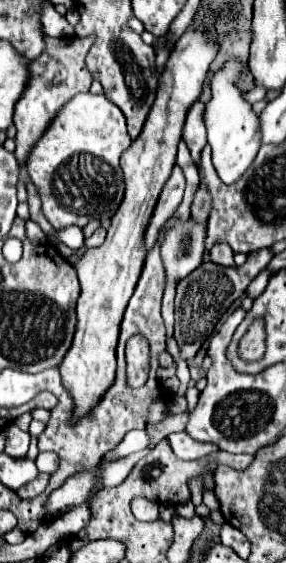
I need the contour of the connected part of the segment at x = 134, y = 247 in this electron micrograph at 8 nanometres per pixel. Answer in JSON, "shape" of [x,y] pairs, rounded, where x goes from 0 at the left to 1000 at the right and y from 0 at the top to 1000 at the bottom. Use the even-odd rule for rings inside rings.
{"shape":[[[647,55],[577,115],[549,176],[528,190],[514,218],[493,240],[458,254],[458,261],[423,279],[423,300],[437,314],[437,346],[388,385],[388,403],[360,435],[304,442],[283,464],[262,471],[283,524],[269,535],[269,581],[248,620],[213,645],[213,666],[227,691],[262,709],[262,741],[297,737],[367,698],[367,687],[402,673],[402,616],[416,602],[416,574],[444,535],[465,524],[472,503],[500,478],[500,403],[528,385],[528,368],[591,318],[612,293],[619,254],[633,247],[633,229],[647,201],[696,176],[717,130],[752,105],[759,91],[745,76],[724,76],[689,55]]]}

